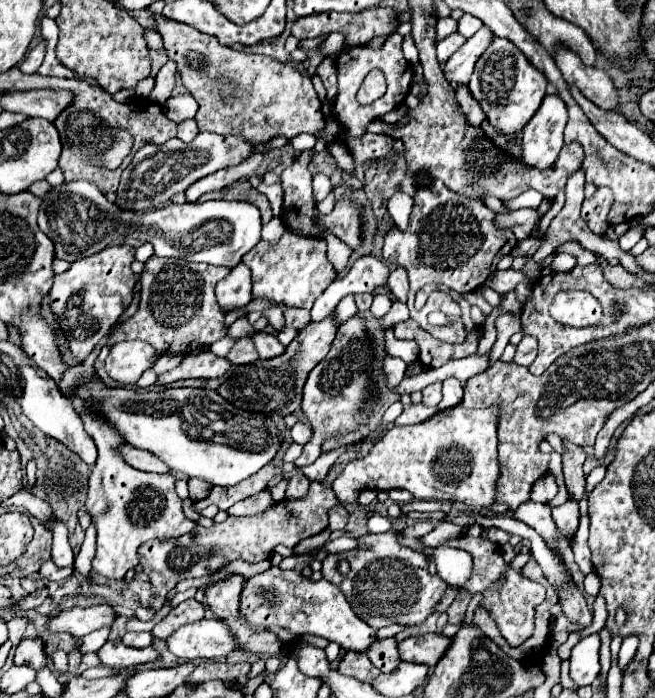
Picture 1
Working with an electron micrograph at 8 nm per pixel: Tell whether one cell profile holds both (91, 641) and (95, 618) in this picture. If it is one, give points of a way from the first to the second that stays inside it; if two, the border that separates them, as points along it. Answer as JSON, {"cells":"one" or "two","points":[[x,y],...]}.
{"cells":"two","points":[[82,639],[82,637],[84,637],[85,635],[96,630],[100,630],[106,626],[111,628]]}

